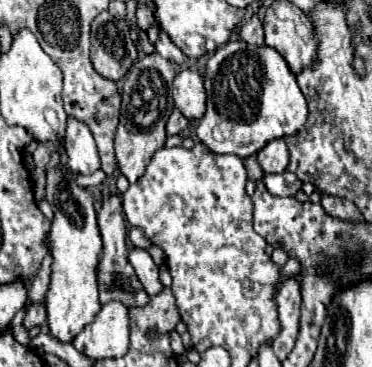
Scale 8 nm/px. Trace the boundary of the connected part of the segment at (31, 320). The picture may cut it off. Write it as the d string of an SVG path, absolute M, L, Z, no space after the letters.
M32 304L24 318L24 328L30 330L32 326L42 326L46 322L46 308L44 304Z

